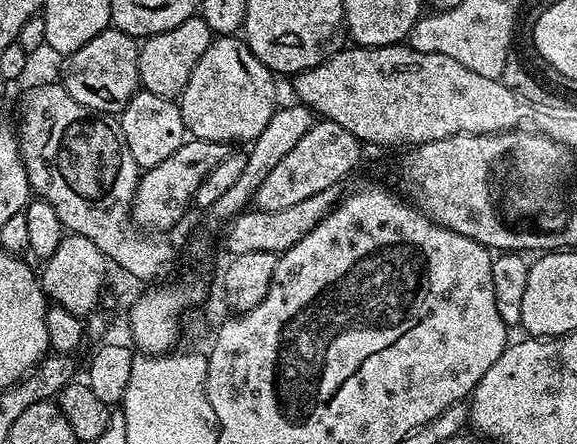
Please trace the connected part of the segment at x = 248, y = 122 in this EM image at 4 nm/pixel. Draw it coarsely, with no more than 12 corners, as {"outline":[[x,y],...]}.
{"outline":[[237,36],[203,52],[179,105],[194,138],[252,143],[275,75]]}

